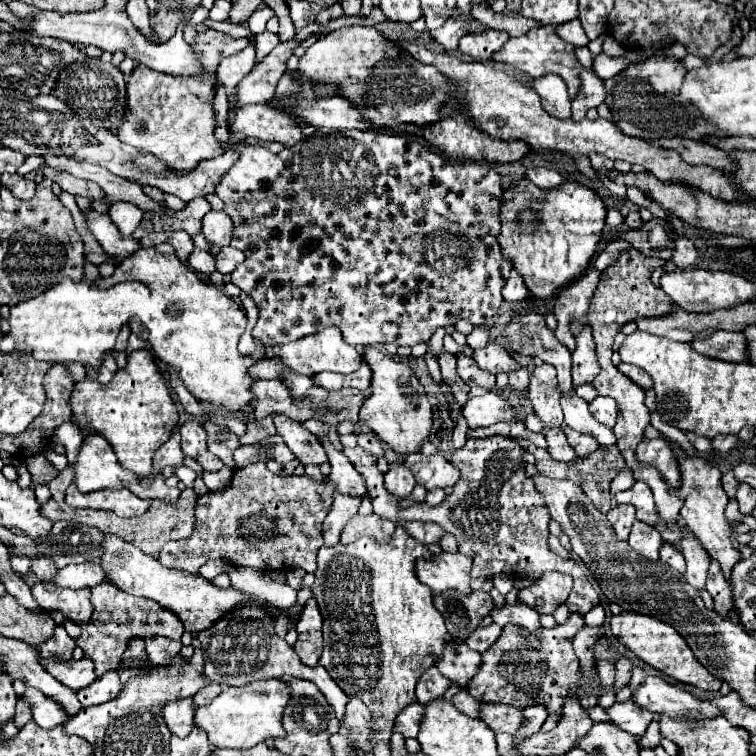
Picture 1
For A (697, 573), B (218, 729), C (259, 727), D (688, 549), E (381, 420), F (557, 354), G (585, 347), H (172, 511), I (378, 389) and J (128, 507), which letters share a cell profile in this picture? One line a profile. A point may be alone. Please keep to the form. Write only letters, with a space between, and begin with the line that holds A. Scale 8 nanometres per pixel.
A D
B C
E I
F
G
H
J

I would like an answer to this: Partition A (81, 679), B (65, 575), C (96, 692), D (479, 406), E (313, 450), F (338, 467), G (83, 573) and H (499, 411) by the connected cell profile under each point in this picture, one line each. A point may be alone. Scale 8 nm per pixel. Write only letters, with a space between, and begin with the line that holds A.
A
B G
C
D H
E
F

